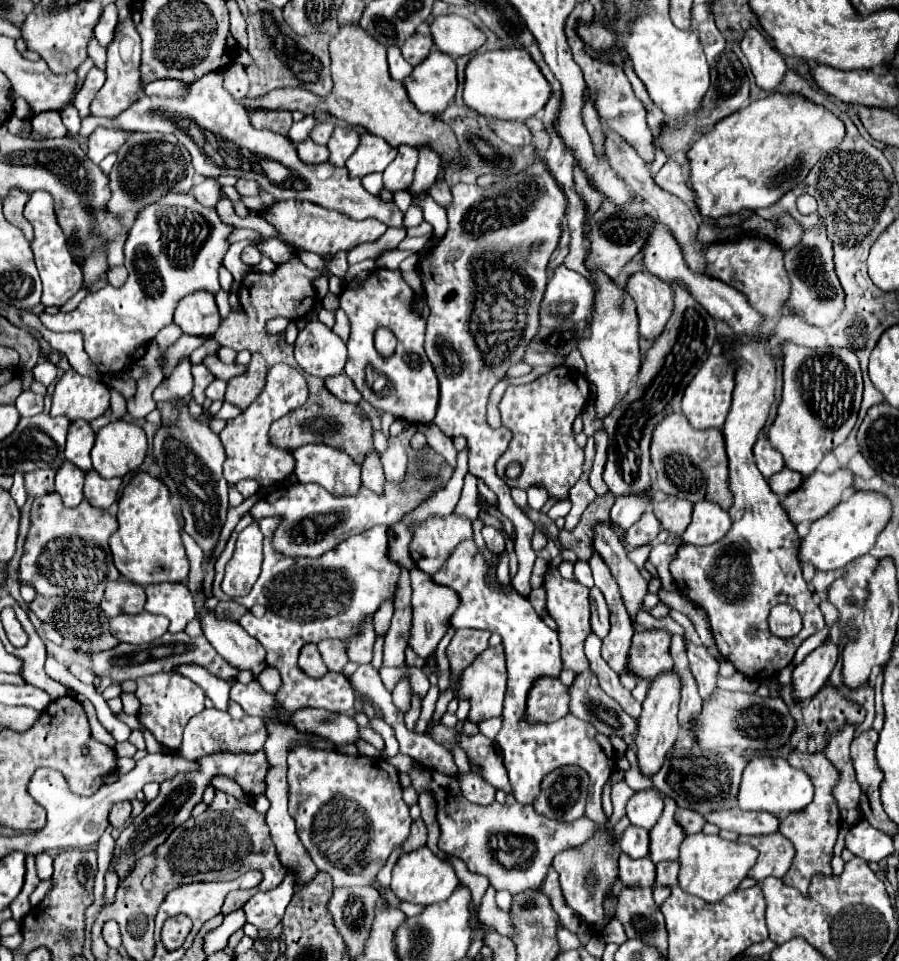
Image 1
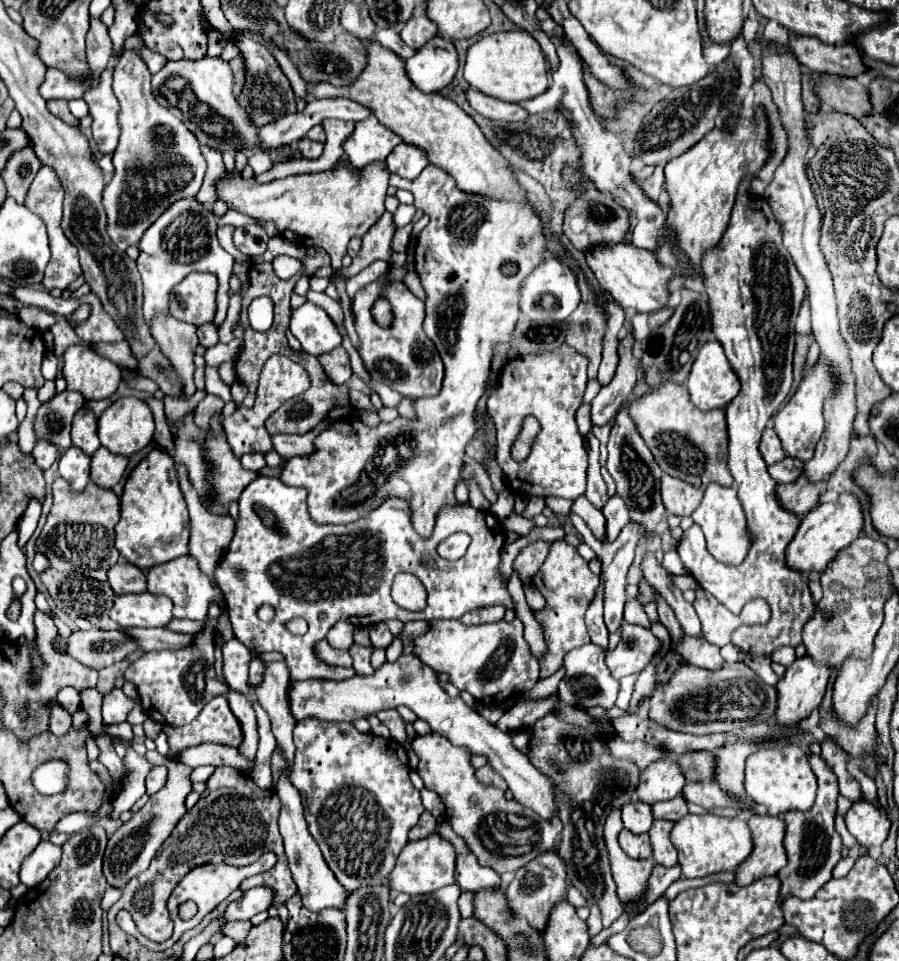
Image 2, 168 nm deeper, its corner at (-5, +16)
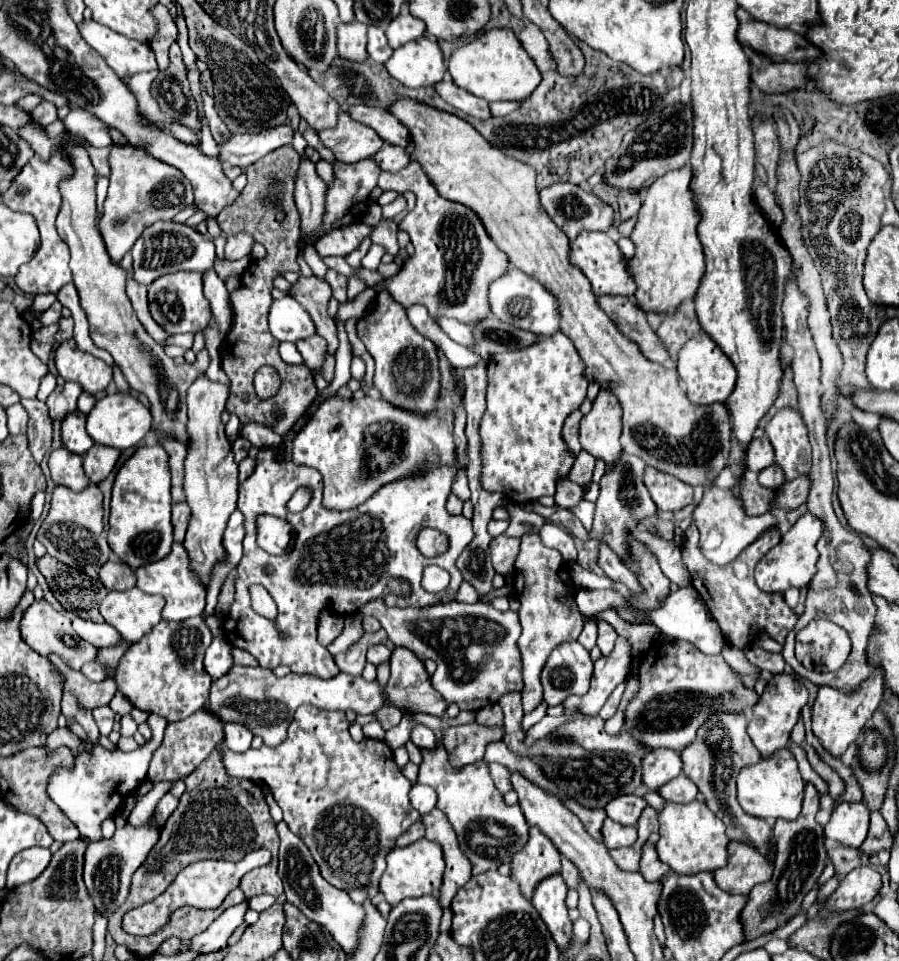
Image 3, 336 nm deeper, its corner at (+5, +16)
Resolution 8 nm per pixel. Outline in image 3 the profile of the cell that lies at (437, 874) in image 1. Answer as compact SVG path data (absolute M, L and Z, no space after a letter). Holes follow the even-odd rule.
M418 840L410 846L404 848L394 848L386 856L386 872L380 878L380 892L384 894L386 902L390 906L396 906L404 898L418 898L426 894L436 894L440 884L442 884L442 874L444 874L444 858L442 858L442 848L434 844L432 840Z

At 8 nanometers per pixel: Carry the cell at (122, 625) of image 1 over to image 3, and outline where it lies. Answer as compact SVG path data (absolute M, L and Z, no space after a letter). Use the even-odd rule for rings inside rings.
M140 588L124 592L108 592L100 604L100 614L114 626L122 640L132 642L130 636L142 636L160 622L162 596L144 594Z

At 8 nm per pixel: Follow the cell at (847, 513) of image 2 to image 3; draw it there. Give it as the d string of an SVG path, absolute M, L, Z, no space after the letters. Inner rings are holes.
M808 512L800 516L798 522L786 534L782 534L782 540L774 548L770 548L770 552L756 564L754 576L756 576L758 588L768 594L774 594L774 592L784 594L788 588L808 586L816 572L816 562L818 562L816 542L820 536L822 536L822 522L810 516Z

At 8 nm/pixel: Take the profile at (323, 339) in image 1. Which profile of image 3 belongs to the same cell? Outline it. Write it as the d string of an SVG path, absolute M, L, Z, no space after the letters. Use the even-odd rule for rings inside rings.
M284 296L272 302L268 312L268 322L270 322L270 332L278 340L296 342L302 338L310 338L310 334L316 334L310 316L292 296Z

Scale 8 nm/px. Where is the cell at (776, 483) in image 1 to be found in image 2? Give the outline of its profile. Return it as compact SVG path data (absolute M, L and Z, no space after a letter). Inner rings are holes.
M788 456L782 462L768 466L768 472L778 484L786 484L786 482L796 480L804 472L804 462L798 460L798 458L790 458Z

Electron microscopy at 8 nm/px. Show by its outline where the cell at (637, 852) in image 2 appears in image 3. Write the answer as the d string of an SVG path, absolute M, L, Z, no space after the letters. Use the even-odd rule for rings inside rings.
M606 818L604 826L602 826L602 836L604 836L606 848L610 848L610 850L630 846L636 840L636 826L622 826L622 824Z

